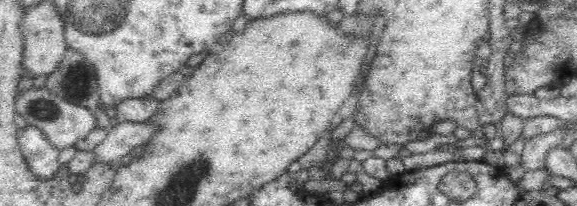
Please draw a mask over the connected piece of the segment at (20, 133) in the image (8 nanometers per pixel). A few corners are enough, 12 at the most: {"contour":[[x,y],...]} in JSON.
{"contour":[[33,125],[16,136],[26,165],[40,181],[59,171],[60,150]]}

